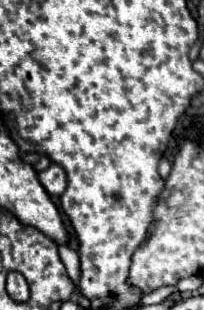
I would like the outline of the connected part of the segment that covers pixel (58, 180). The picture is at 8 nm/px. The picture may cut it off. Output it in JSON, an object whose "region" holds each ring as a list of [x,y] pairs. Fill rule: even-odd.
{"region":[[[52,163],[46,171],[38,173],[38,179],[42,183],[42,187],[50,193],[50,195],[62,195],[64,189],[66,189],[66,173],[60,165]]]}

